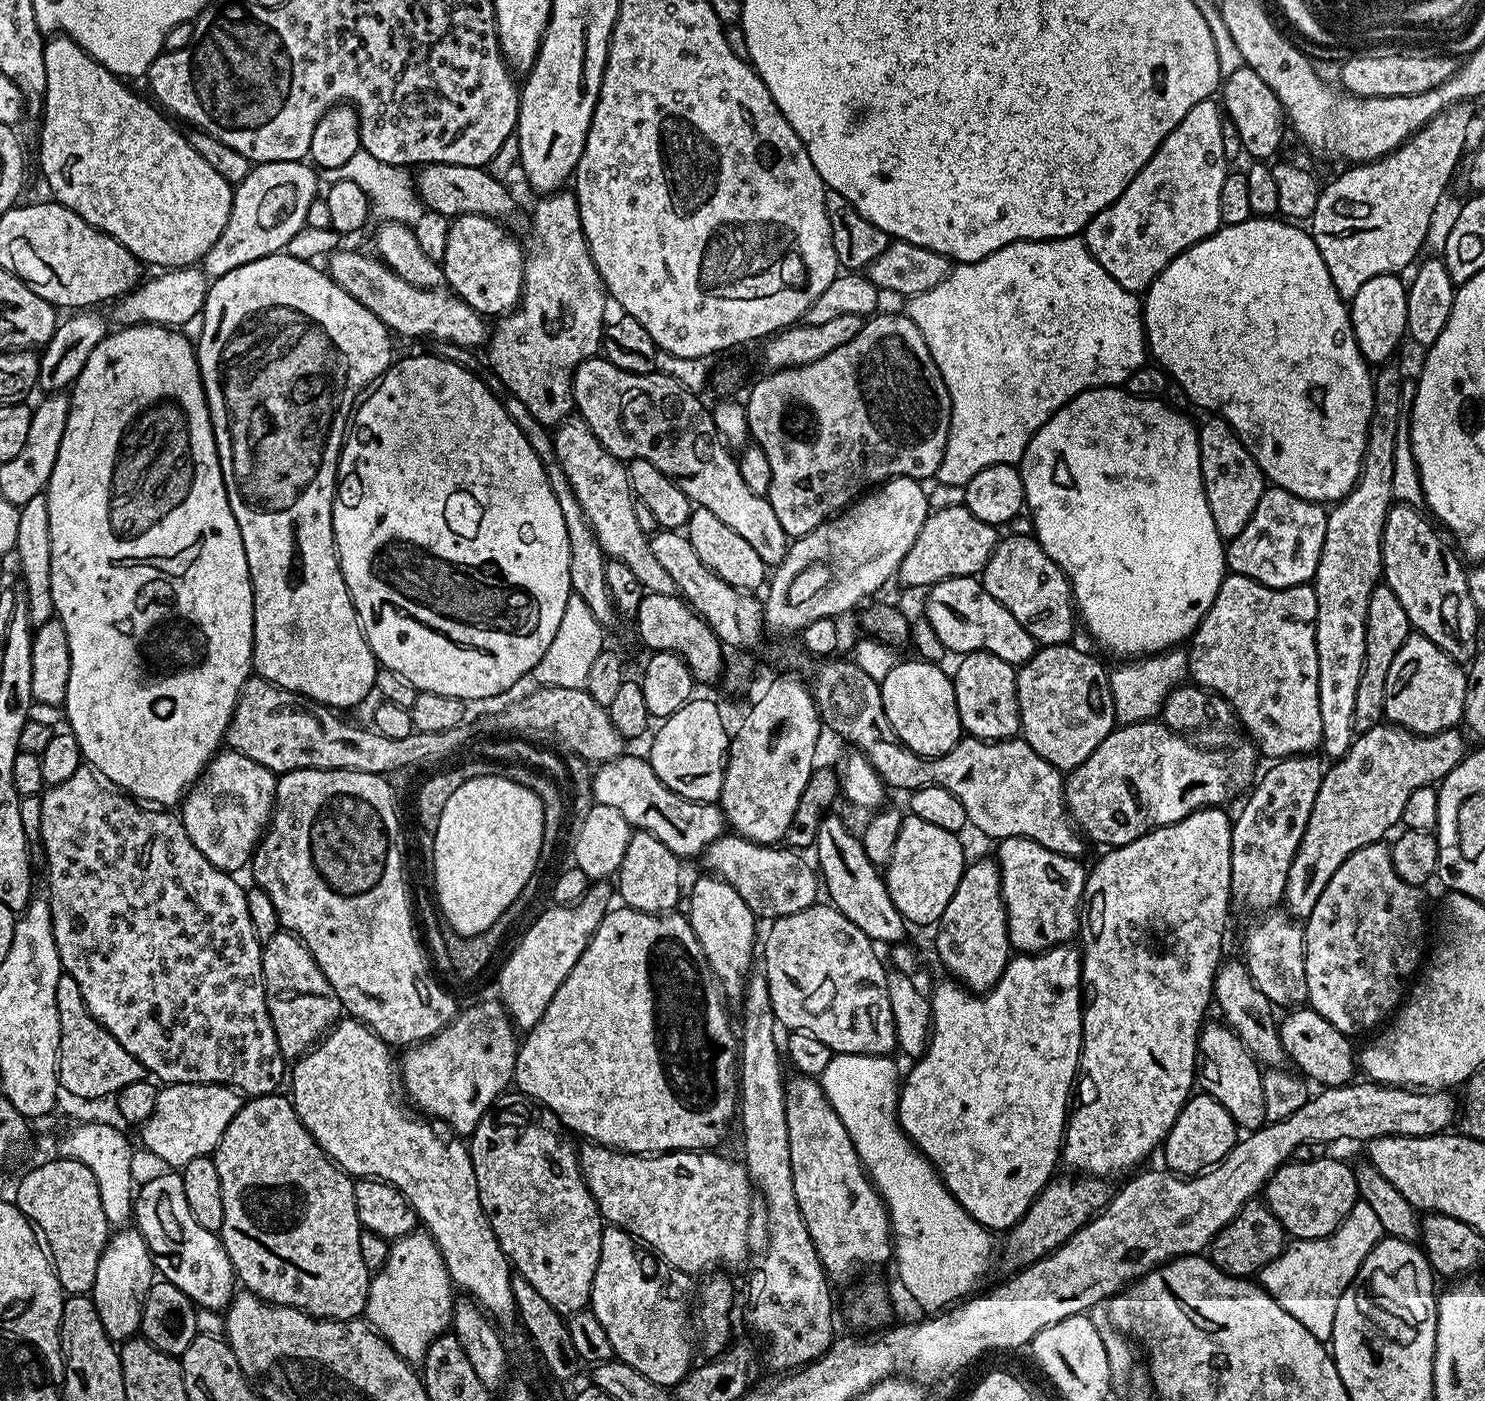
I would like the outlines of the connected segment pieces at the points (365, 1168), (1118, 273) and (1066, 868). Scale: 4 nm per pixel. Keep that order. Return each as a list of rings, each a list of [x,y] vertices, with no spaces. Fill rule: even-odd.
[[[341,1019],[315,1048],[299,1057],[293,1063],[296,1064],[293,1068],[291,1065],[292,1108],[322,1151],[349,1176],[385,1180],[397,1188],[415,1210],[417,1221],[438,1246],[453,1285],[475,1300],[497,1325],[515,1325],[518,1317],[512,1293],[514,1272],[508,1263],[508,1257],[500,1249],[488,1215],[482,1210],[469,1145],[456,1138],[443,1140],[428,1125],[431,1123],[427,1119],[416,1120],[417,1113],[406,1103],[402,1081],[398,1075],[398,1064],[395,1059],[392,1061],[392,1052],[393,1049],[377,1032],[373,1032],[359,1020]]]
[[[1209,98],[1198,102],[1198,106],[1194,106],[1194,110],[1190,110],[1190,114],[1186,114],[1186,118],[1182,118],[1182,122],[1178,122],[1178,126],[1169,136],[1160,143],[1158,150],[1150,158],[1150,162],[1146,162],[1146,166],[1136,177],[1130,182],[1130,186],[1126,186],[1126,190],[1117,200],[1110,206],[1106,206],[1096,215],[1093,220],[1088,223],[1088,227],[1082,233],[1084,244],[1088,248],[1088,253],[1096,259],[1102,266],[1102,270],[1106,270],[1106,274],[1110,274],[1110,278],[1114,278],[1114,282],[1118,282],[1118,286],[1122,286],[1126,290],[1137,294],[1143,293],[1154,282],[1154,278],[1158,278],[1160,271],[1172,261],[1178,254],[1182,254],[1190,246],[1194,246],[1198,241],[1213,236],[1222,225],[1220,222],[1220,207],[1218,201],[1222,195],[1222,182],[1228,176],[1230,165],[1224,161],[1224,124],[1220,121],[1222,118],[1222,108],[1215,99]]]
[[[1006,838],[995,845],[994,859],[1000,866],[1000,889],[1004,909],[1008,915],[1008,941],[1020,954],[1047,952],[1050,948],[1067,945],[1082,928],[1082,916],[1076,907],[1082,904],[1082,893],[1086,879],[1086,868],[1079,859],[1063,856],[1033,840]]]

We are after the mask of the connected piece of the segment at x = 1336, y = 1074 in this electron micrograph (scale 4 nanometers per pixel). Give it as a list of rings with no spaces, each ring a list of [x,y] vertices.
[[[1297,1006],[1291,1009],[1285,1016],[1288,1017],[1285,1020],[1281,1019],[1278,1024],[1280,1041],[1284,1047],[1284,1055],[1289,1061],[1293,1060],[1297,1064],[1295,1067],[1309,1081],[1317,1080],[1320,1086],[1324,1088],[1337,1088],[1338,1086],[1349,1083],[1355,1077],[1352,1075],[1358,1072],[1358,1056],[1355,1051],[1352,1053],[1352,1044],[1348,1041],[1351,1039],[1345,1033],[1338,1031],[1330,1022],[1326,1022],[1326,1018],[1319,1016],[1311,1006]]]

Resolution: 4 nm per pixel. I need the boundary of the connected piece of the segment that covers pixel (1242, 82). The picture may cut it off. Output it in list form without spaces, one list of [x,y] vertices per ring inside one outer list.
[[[1242,64],[1233,74],[1223,79],[1220,102],[1227,117],[1228,114],[1230,116],[1243,148],[1252,156],[1250,158],[1258,162],[1273,159],[1272,156],[1282,142],[1284,115],[1280,100],[1270,86],[1251,67]]]

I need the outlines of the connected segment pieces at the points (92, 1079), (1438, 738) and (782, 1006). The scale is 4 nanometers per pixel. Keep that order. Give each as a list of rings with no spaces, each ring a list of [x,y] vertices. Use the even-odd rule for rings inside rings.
[[[66,974],[58,978],[56,991],[56,1005],[58,1006],[58,1026],[60,1027],[60,1061],[58,1072],[60,1086],[66,1093],[77,1096],[80,1100],[100,1100],[103,1096],[115,1097],[117,1092],[130,1086],[130,1082],[145,1079],[146,1073],[142,1062],[130,1054],[114,1038],[114,1034],[106,1031],[95,1020],[82,998],[82,990],[78,990],[78,982]]]
[[[1376,722],[1371,726],[1363,729],[1353,739],[1350,750],[1341,758],[1335,761],[1325,771],[1322,782],[1318,786],[1318,798],[1314,798],[1314,810],[1310,810],[1310,822],[1306,822],[1306,834],[1302,834],[1302,842],[1298,846],[1298,854],[1294,854],[1294,862],[1290,862],[1290,874],[1286,878],[1286,890],[1282,901],[1287,915],[1295,918],[1297,921],[1303,922],[1308,919],[1310,910],[1314,910],[1314,902],[1318,902],[1318,898],[1322,894],[1322,890],[1326,890],[1326,882],[1330,882],[1330,878],[1334,878],[1334,870],[1338,870],[1338,866],[1342,866],[1342,862],[1346,862],[1346,858],[1350,854],[1354,854],[1354,850],[1358,850],[1362,846],[1370,846],[1371,844],[1381,843],[1385,839],[1384,835],[1391,830],[1395,824],[1399,825],[1402,821],[1402,810],[1406,810],[1406,798],[1410,798],[1410,794],[1414,794],[1414,790],[1419,788],[1431,788],[1439,785],[1441,780],[1446,778],[1446,774],[1450,774],[1450,770],[1454,770],[1454,766],[1458,766],[1458,762],[1462,762],[1468,755],[1469,745],[1464,745],[1464,740],[1459,736],[1456,728],[1447,728],[1445,732],[1439,732],[1433,736],[1420,736],[1417,732],[1407,732],[1405,728],[1398,728],[1395,724],[1387,722]]]
[[[817,902],[811,908],[802,910],[798,914],[783,916],[777,920],[771,921],[768,937],[763,937],[762,952],[764,948],[764,965],[762,971],[766,982],[770,986],[770,1002],[774,1006],[774,1014],[781,1025],[785,1024],[785,1029],[793,1032],[809,1032],[818,1038],[818,1042],[826,1042],[830,1046],[833,1054],[845,1052],[846,1054],[862,1054],[863,1056],[886,1056],[897,1051],[896,1031],[894,1030],[894,1013],[890,1011],[890,994],[886,994],[886,978],[888,972],[884,964],[880,961],[880,956],[876,953],[877,945],[850,918],[846,918],[839,910],[829,906],[827,903]]]

